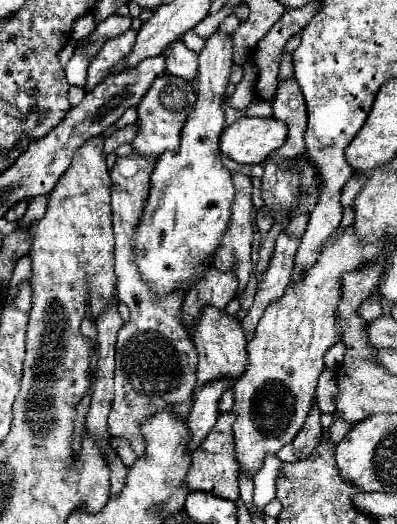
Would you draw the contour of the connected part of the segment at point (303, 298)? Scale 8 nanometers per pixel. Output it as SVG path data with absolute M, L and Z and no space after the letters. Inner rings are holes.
M345 229L335 241L329 239L321 251L321 257L317 263L291 287L287 287L285 295L271 303L257 329L255 337L247 343L247 355L249 355L249 367L247 371L237 379L233 385L235 393L235 405L233 413L237 415L233 423L235 433L235 459L239 463L239 471L253 477L255 467L261 467L261 459L265 459L267 453L277 453L283 445L287 445L303 427L305 417L309 415L313 403L315 403L315 387L317 379L323 371L323 355L325 351L339 341L339 329L337 329L337 305L341 299L341 275L347 271L359 269L369 259L375 259L379 255L379 243L373 245L361 245L357 241L355 229Z

